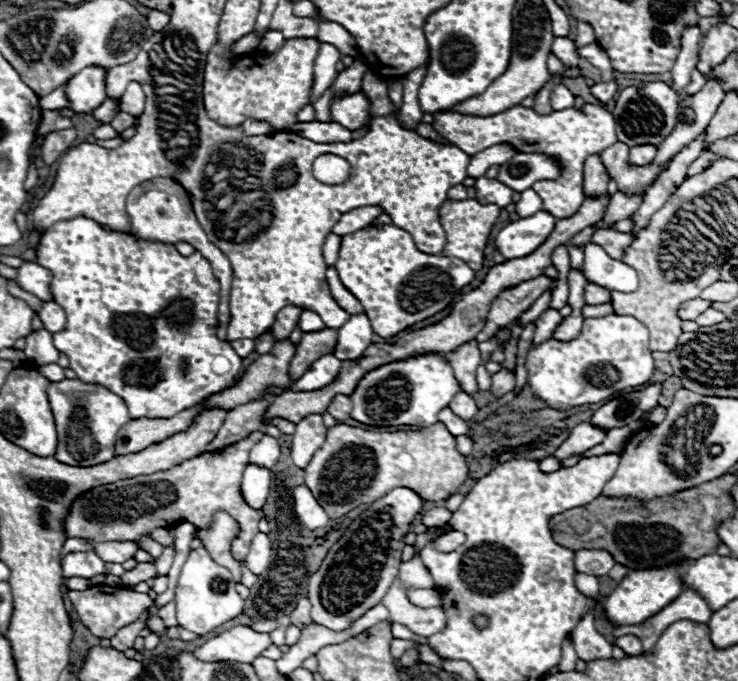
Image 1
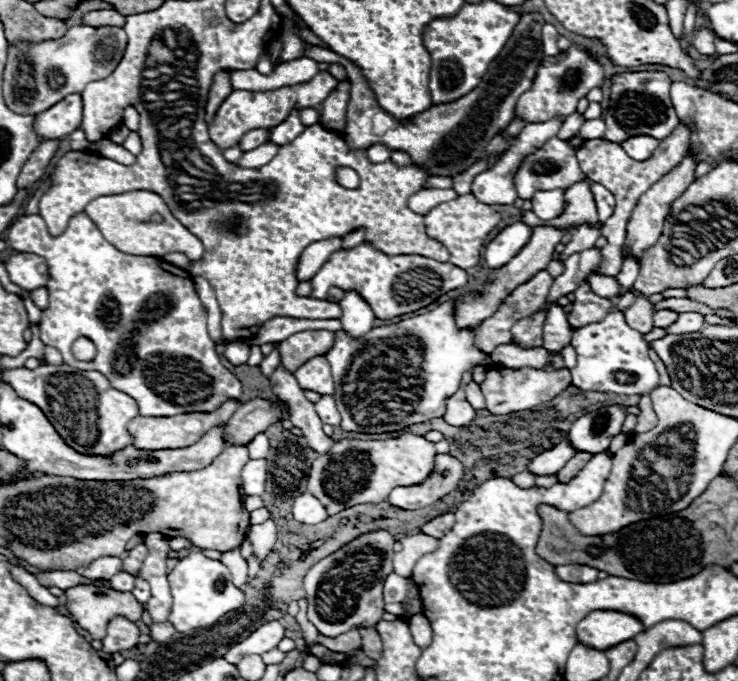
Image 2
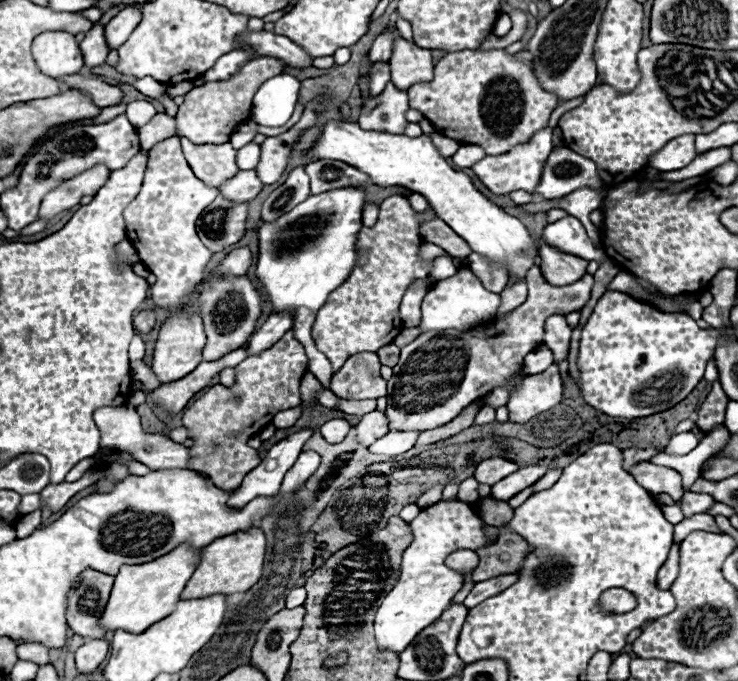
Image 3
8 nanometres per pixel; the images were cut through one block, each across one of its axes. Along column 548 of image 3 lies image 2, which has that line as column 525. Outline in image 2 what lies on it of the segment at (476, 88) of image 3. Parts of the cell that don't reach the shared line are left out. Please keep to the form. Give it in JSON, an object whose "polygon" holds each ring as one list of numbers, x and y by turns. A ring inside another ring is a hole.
{"polygon":[[570,46,568,52,560,56,544,56,536,74,536,80,528,92,524,92,516,104,516,116,526,118,528,122,546,122,554,116,568,116,576,112,576,104,584,98,594,86,600,86,604,80,602,66,592,60,586,50]]}

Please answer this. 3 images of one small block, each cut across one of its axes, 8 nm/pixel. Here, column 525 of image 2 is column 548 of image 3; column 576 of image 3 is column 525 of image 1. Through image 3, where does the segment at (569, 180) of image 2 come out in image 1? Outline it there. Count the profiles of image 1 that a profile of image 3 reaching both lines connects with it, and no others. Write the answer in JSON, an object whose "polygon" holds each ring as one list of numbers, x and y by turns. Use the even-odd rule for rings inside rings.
{"polygon":[[518,152,514,158,500,166,498,180,516,192,524,192,526,188,532,188,532,184,538,180,554,180,558,176,560,168,552,158,542,154]]}

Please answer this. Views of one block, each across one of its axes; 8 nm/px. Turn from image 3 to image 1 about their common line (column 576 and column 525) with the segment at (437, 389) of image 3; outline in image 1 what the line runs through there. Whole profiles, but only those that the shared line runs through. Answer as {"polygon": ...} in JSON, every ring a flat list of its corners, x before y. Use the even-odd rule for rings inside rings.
{"polygon":[[544,276,520,282,518,286,512,286,512,288,506,288,504,292,500,292,498,298,494,298,494,302,490,306,486,324,484,324,482,332,476,336,476,340,478,342,490,340,500,326,516,320,542,294,544,294]]}

